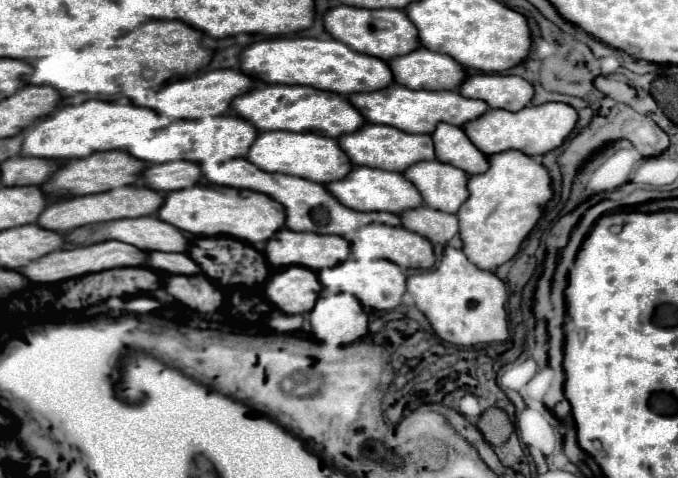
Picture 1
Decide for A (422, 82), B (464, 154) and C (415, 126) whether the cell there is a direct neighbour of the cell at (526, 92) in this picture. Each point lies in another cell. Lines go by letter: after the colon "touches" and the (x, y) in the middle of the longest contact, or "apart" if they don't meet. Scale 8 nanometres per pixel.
A: touches (463, 81)
B: apart
C: touches (474, 98)

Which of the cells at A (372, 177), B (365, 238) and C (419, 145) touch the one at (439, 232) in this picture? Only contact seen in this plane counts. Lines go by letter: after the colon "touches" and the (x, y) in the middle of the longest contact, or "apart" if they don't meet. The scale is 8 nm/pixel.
A: touches (412, 209)
B: touches (418, 233)
C: apart

